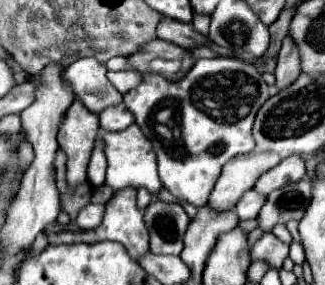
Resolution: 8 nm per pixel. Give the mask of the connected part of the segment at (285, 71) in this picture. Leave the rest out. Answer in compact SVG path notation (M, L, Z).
M287 35L283 39L283 47L279 51L279 57L277 57L277 69L275 69L275 85L277 89L285 89L287 85L291 85L293 79L297 79L301 73L301 55L299 55L299 49L293 41L291 35Z

